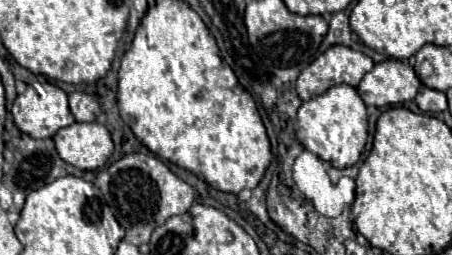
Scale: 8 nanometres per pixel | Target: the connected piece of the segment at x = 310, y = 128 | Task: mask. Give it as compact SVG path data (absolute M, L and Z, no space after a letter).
M343 83L305 101L297 113L297 139L307 151L329 161L337 169L355 165L367 143L367 111L357 89Z

